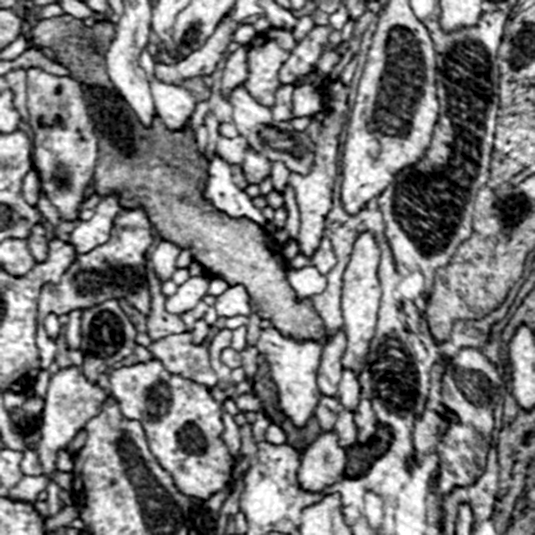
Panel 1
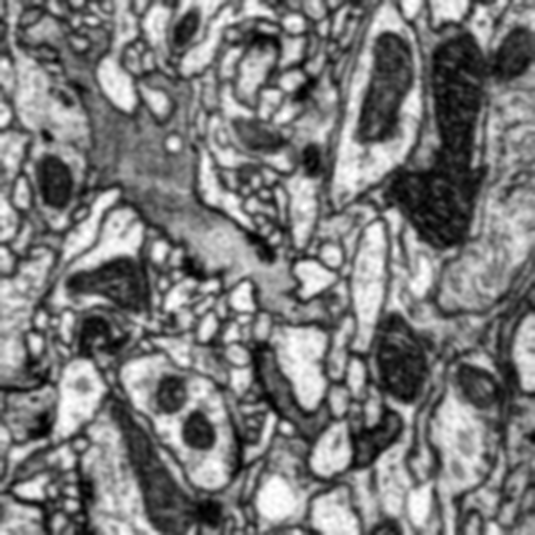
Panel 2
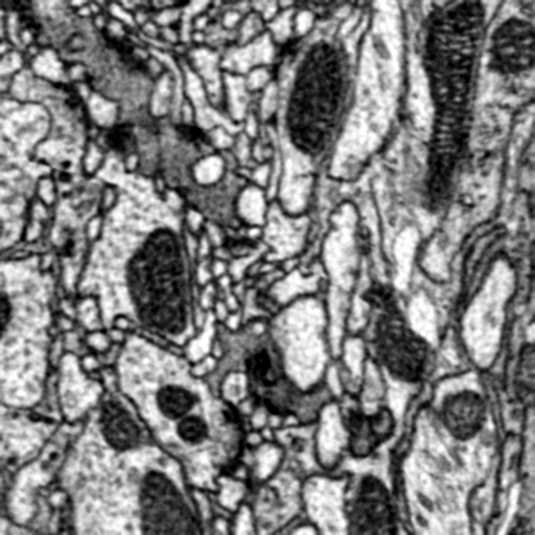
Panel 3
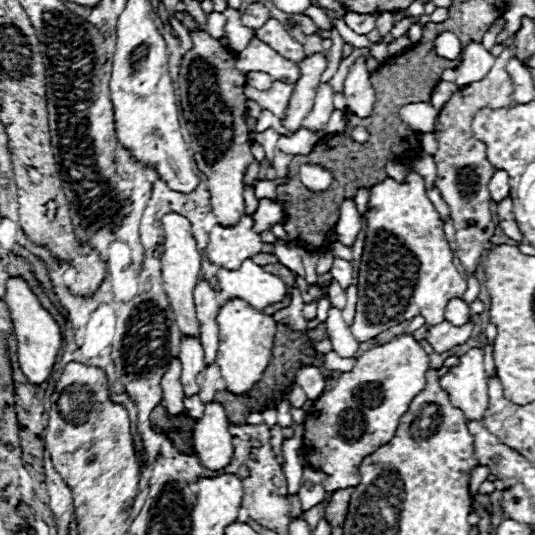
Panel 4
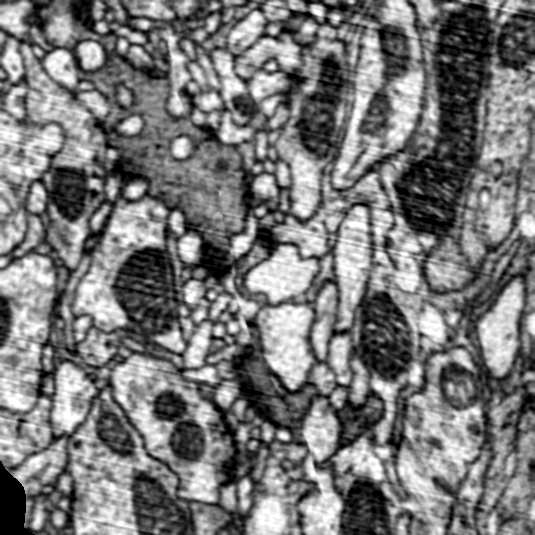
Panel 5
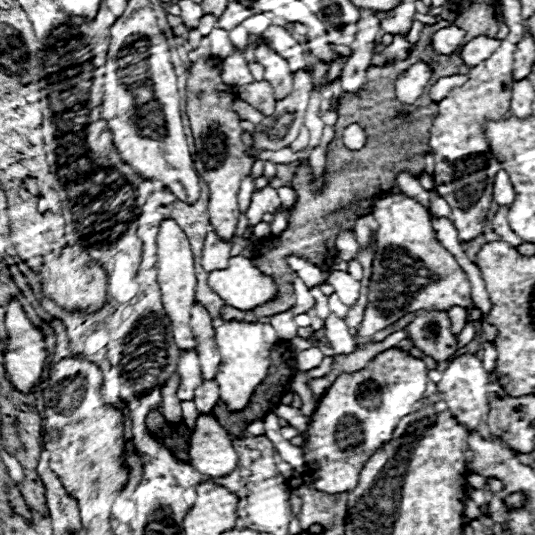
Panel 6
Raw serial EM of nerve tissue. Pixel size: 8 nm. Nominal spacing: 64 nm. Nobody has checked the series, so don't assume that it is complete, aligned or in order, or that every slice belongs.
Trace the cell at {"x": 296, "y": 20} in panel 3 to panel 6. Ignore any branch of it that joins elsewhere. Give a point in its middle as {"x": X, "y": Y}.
{"x": 208, "y": 22}

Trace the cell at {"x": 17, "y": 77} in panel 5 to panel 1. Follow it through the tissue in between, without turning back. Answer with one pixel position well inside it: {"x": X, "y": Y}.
{"x": 17, "y": 79}

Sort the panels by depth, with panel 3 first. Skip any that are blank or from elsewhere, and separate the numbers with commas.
3, 4, 5, 6, 2, 1

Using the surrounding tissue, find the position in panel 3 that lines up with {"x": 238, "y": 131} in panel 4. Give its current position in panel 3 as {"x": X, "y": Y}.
{"x": 285, "y": 126}

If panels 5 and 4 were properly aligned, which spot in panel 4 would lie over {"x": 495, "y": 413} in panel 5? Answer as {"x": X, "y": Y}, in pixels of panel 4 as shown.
{"x": 35, "y": 425}

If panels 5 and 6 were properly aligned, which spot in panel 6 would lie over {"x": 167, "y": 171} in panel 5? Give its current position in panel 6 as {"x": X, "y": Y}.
{"x": 371, "y": 159}

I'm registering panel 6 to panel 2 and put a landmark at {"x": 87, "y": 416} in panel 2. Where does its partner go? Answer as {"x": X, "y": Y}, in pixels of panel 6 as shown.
{"x": 457, "y": 420}

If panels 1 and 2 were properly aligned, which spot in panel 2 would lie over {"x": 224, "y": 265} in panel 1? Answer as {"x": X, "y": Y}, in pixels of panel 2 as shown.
{"x": 214, "y": 269}

